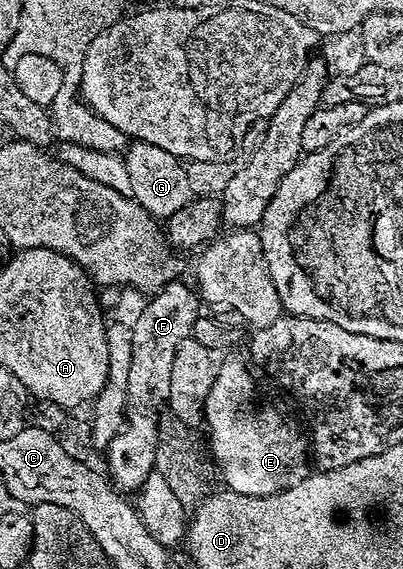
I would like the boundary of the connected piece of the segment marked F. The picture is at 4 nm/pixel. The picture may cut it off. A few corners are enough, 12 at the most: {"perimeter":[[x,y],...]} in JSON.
{"perimeter":[[183,279],[131,325],[125,428],[107,444],[120,491],[153,476],[177,347],[201,298]]}

